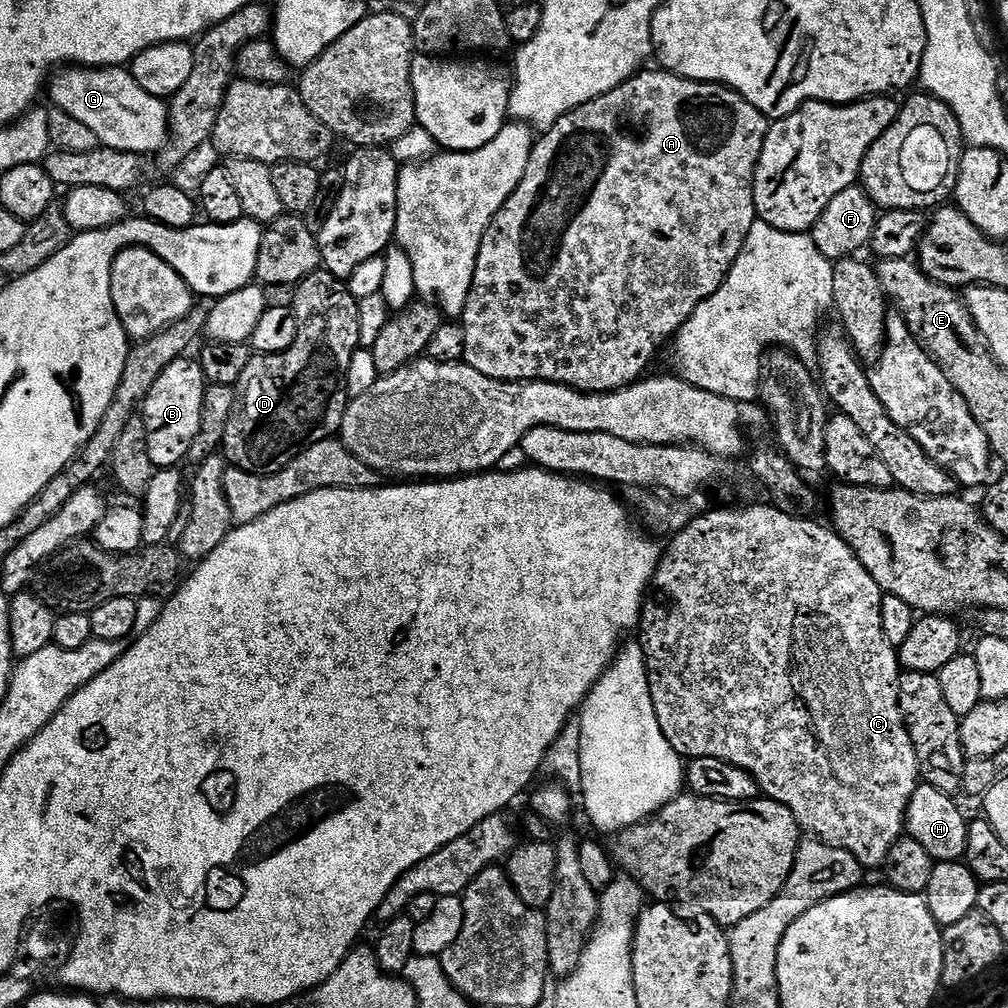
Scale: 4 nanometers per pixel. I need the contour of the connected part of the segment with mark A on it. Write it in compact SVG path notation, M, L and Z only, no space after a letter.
M663 70L648 71L637 72L632 79L622 82L614 90L578 106L573 112L567 112L562 118L558 118L558 122L553 128L547 129L541 135L544 136L541 140L539 137L533 143L530 162L526 166L526 174L522 174L522 182L518 182L514 194L510 194L510 198L506 198L502 210L498 210L498 214L494 214L494 218L482 238L474 266L474 282L470 286L470 294L466 298L462 317L462 323L466 330L466 354L463 363L478 370L478 374L486 374L486 378L494 378L495 380L514 380L517 382L549 380L552 384L565 384L571 388L577 388L579 392L614 392L617 388L627 388L628 385L636 383L647 373L644 371L651 366L652 359L656 356L656 348L662 347L667 340L669 343L675 337L681 326L690 318L690 314L694 314L694 310L698 310L698 306L702 302L706 302L706 298L710 298L710 294L714 294L718 290L718 286L722 286L729 270L734 266L734 262L750 234L750 226L754 226L754 222L758 218L754 206L752 183L756 177L756 163L762 154L762 146L766 142L766 134L770 127L769 117L762 115L757 108L750 102L746 102L746 98L740 96L733 88L725 88L723 84L706 84L702 80L687 80L681 76L675 76L673 72Z

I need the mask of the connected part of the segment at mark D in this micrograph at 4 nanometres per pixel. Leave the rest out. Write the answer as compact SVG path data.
M327 270L310 274L301 284L295 285L295 287L296 297L291 310L296 315L296 321L298 322L298 338L294 338L294 346L290 346L290 350L285 352L253 355L250 366L246 366L246 374L242 374L239 385L236 388L236 409L230 418L230 426L226 426L226 438L224 439L222 455L231 467L241 468L250 474L262 474L263 476L274 474L278 470L290 466L290 462L294 462L294 458L298 458L298 454L302 454L307 448L314 446L314 442L333 439L340 431L344 415L350 403L348 387L344 379L346 378L346 370L350 370L350 358L360 348L357 299L352 296L351 290L348 289L345 281L339 280L333 272Z

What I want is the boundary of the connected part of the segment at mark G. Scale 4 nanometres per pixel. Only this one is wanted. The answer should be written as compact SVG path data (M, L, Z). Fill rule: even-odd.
M64 66L51 77L46 92L52 95L55 107L94 130L103 147L156 154L168 143L168 104L161 97L146 94L127 67Z

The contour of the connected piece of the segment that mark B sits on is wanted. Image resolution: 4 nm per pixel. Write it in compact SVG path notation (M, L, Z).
M181 358L170 362L158 382L150 386L150 394L142 405L142 415L146 422L146 443L150 445L150 462L157 470L183 465L190 454L190 446L202 426L202 398L206 381L199 359Z

